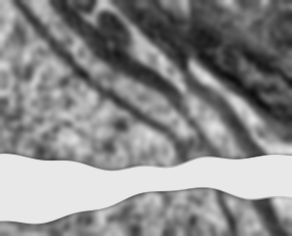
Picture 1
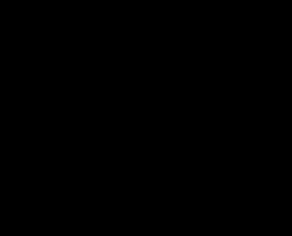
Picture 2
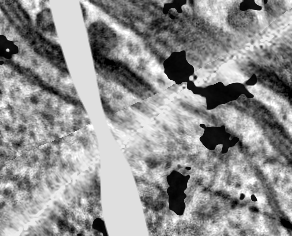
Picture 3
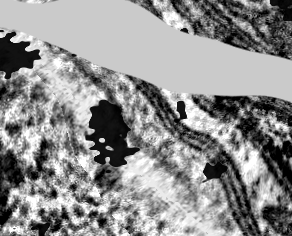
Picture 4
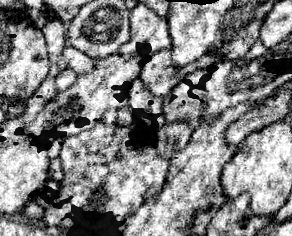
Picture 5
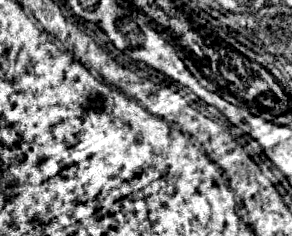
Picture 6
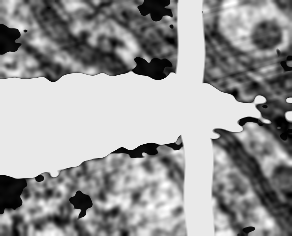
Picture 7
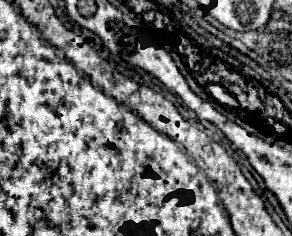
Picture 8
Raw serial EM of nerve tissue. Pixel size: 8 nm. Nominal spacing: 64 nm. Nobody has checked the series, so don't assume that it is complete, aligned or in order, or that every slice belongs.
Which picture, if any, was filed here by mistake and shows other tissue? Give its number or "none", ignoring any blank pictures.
5

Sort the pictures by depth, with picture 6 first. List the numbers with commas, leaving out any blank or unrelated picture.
6, 8, 1, 3, 4, 7

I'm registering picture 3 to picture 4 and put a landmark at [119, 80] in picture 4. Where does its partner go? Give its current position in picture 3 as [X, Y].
[111, 87]

